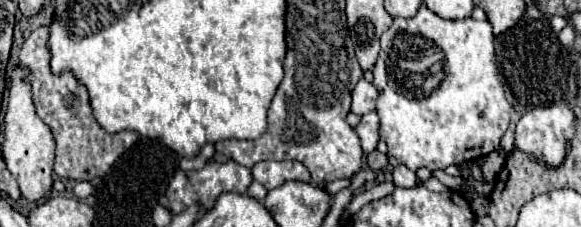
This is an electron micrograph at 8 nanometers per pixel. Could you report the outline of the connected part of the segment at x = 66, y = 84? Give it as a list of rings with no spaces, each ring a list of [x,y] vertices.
[[[42,25],[30,33],[30,37],[24,41],[18,53],[20,67],[28,69],[28,83],[32,87],[32,99],[36,107],[36,115],[52,129],[56,139],[56,161],[54,161],[54,173],[62,179],[70,181],[92,181],[94,177],[104,177],[116,159],[132,147],[132,143],[138,141],[130,131],[122,133],[106,133],[92,117],[88,93],[86,87],[80,85],[70,73],[62,73],[60,77],[52,75],[48,59],[48,27]]]

